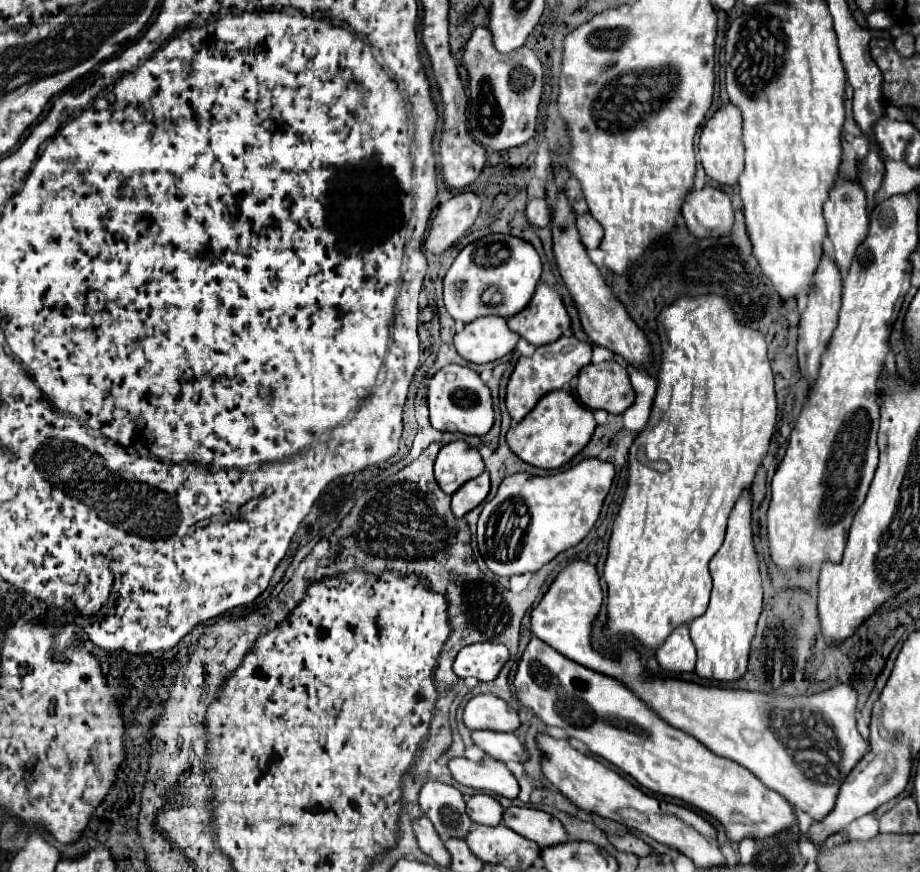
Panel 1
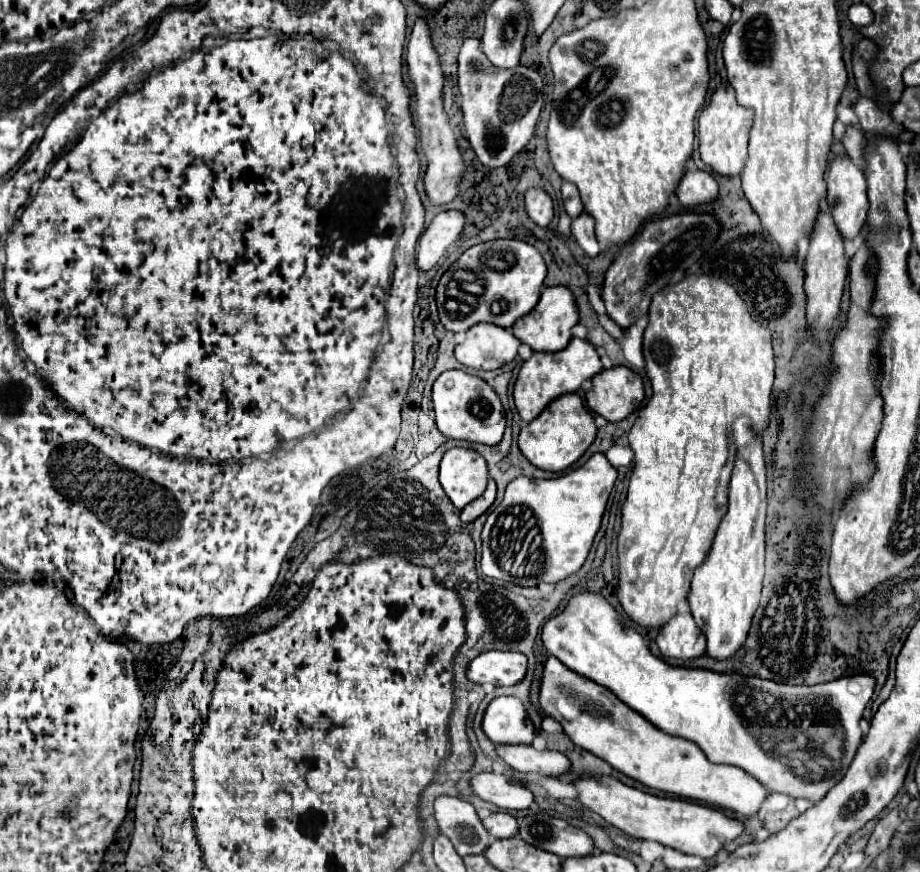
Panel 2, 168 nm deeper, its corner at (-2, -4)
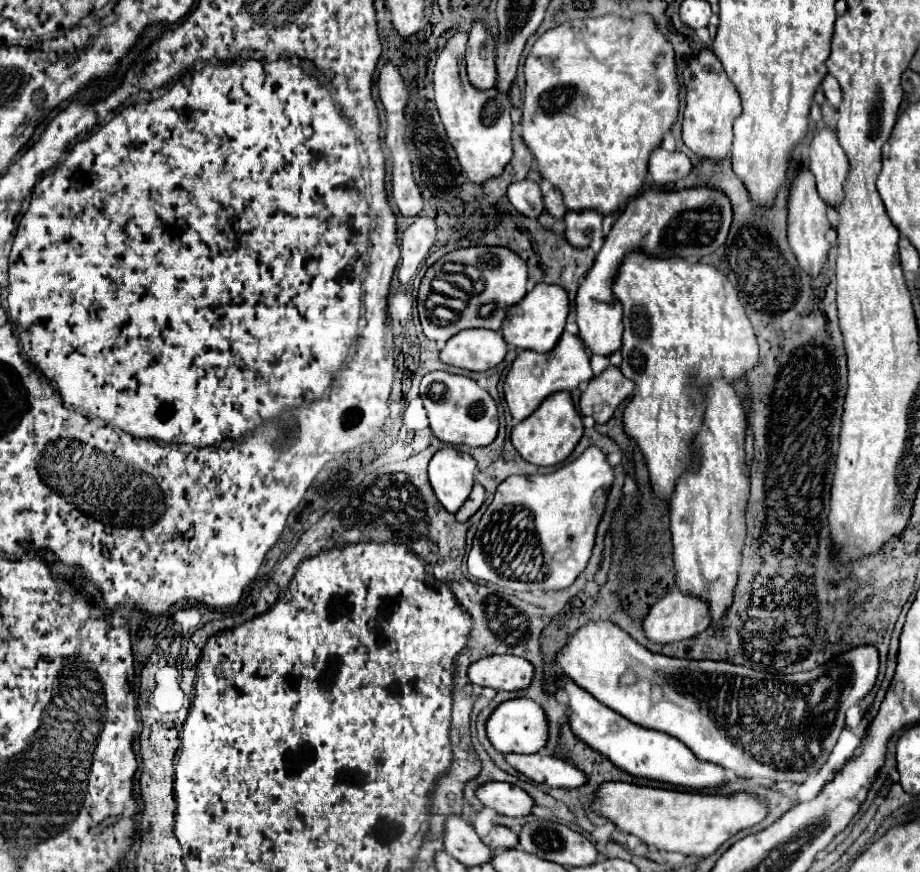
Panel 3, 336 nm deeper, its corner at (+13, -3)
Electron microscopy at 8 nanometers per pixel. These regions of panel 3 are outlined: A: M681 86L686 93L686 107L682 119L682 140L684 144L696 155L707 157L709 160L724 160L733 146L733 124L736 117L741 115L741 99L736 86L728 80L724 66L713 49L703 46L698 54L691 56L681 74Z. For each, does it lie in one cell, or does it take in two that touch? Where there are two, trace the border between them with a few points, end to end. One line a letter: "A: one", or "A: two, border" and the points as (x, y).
A: one

